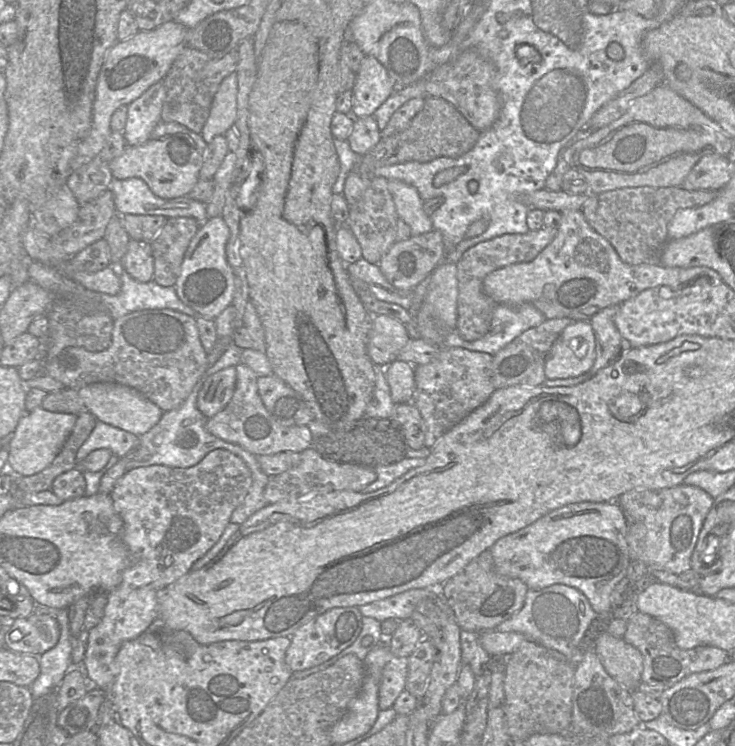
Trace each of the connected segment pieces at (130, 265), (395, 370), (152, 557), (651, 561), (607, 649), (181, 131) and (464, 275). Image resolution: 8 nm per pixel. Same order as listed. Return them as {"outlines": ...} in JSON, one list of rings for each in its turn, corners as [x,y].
{"outlines":[[[[130,239],[123,256],[122,269],[139,282],[149,282],[154,275],[151,241]]],[[[396,359],[384,368],[384,375],[394,404],[412,403],[415,391],[414,366]]],[[[214,449],[207,453],[199,463],[188,468],[168,467],[165,465],[138,467],[127,471],[117,480],[110,495],[112,497],[114,508],[123,521],[122,541],[128,550],[130,565],[124,570],[121,583],[108,594],[107,604],[104,608],[102,618],[96,624],[89,624],[86,627],[86,649],[82,660],[82,664],[86,668],[89,681],[95,688],[100,689],[103,694],[106,695],[107,700],[110,700],[110,689],[112,688],[119,672],[119,666],[116,662],[116,654],[120,646],[124,642],[133,640],[148,630],[153,630],[155,628],[158,624],[157,593],[169,584],[186,575],[190,571],[191,566],[198,559],[204,556],[218,541],[226,528],[226,525],[230,522],[232,512],[244,501],[251,484],[252,475],[246,463],[240,457],[226,449]]],[[[679,485],[660,490],[634,489],[618,498],[627,522],[627,542],[631,560],[639,560],[649,568],[673,574],[691,569],[691,556],[703,522],[714,499],[697,486]]],[[[605,631],[598,637],[595,651],[606,672],[619,685],[629,692],[638,690],[643,672],[643,656],[636,647]]],[[[160,121],[146,143],[126,145],[123,153],[110,162],[113,178],[141,178],[158,197],[174,199],[187,196],[197,181],[204,162],[207,143],[196,133],[177,122]]],[[[543,226],[525,234],[505,234],[482,241],[462,254],[456,264],[459,290],[457,330],[463,339],[475,341],[486,335],[491,327],[493,309],[499,305],[484,292],[484,278],[502,267],[532,261],[553,241],[557,233],[558,229]]]]}

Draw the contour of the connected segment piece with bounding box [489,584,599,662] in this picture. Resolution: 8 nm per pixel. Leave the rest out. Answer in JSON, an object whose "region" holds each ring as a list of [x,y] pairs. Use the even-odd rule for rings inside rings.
{"region":[[[555,584],[541,590],[528,589],[522,609],[489,631],[524,634],[541,646],[560,652],[570,662],[576,662],[579,644],[590,623],[598,616],[586,596],[579,590]]]}

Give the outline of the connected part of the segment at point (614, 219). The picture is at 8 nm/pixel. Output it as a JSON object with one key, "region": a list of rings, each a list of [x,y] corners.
{"region":[[[681,186],[627,187],[599,194],[591,194],[582,208],[590,226],[606,238],[620,258],[628,264],[659,264],[662,250],[669,240],[669,224],[676,212],[684,208],[702,206],[717,197],[719,190],[687,190]]]}

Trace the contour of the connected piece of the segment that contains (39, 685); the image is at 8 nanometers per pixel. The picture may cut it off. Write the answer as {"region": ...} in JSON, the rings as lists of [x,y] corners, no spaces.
{"region":[[[68,608],[57,609],[56,620],[60,628],[60,638],[53,648],[38,657],[40,672],[29,687],[33,699],[58,690],[65,674],[70,670],[75,637],[69,631]]]}

